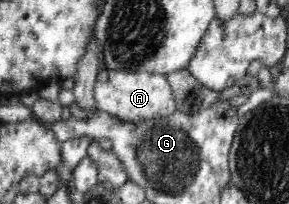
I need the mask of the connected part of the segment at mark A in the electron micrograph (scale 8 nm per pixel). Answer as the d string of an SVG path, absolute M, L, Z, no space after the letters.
M102 67L96 78L94 96L96 108L128 122L172 116L177 110L177 103L166 76L150 72L126 72Z

